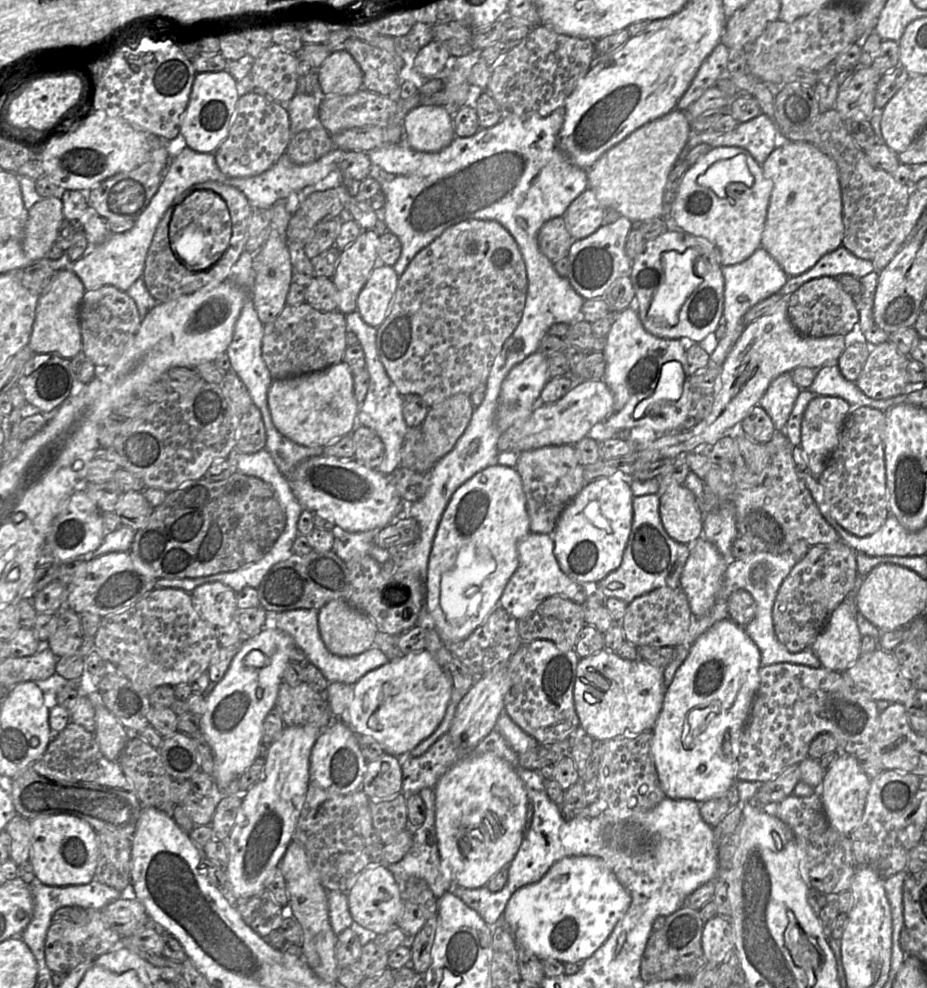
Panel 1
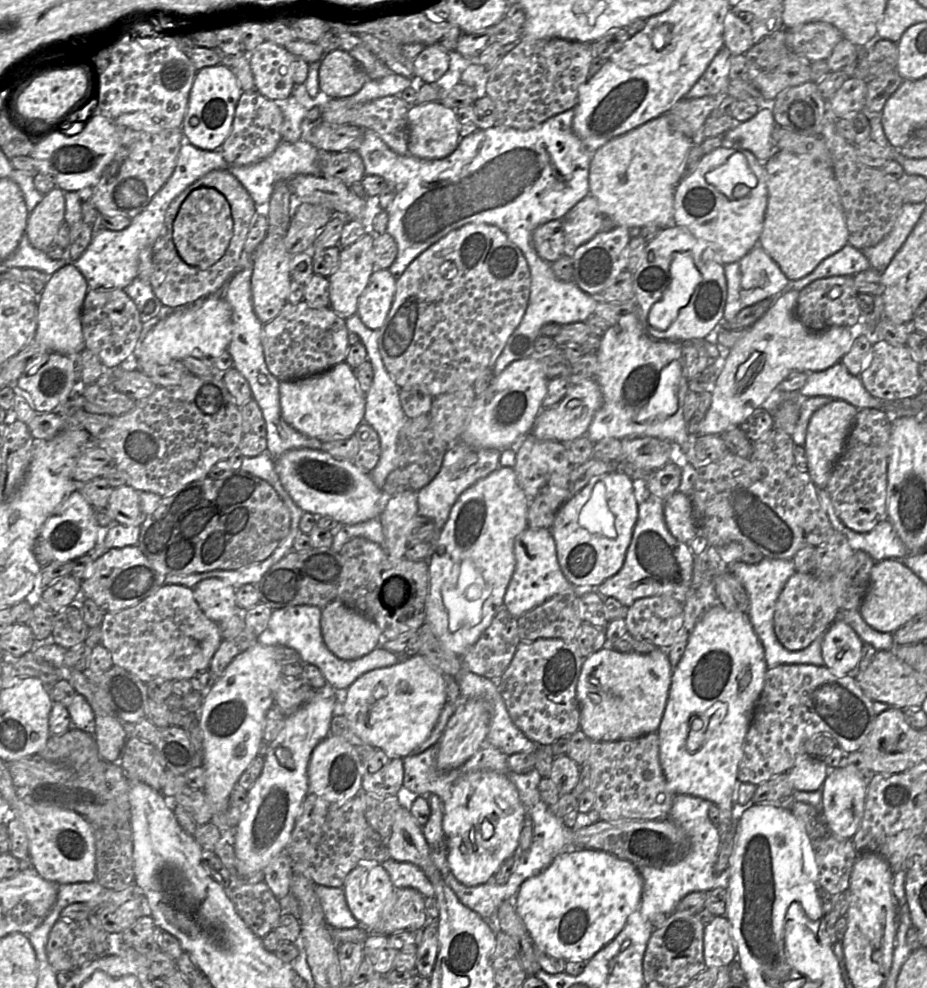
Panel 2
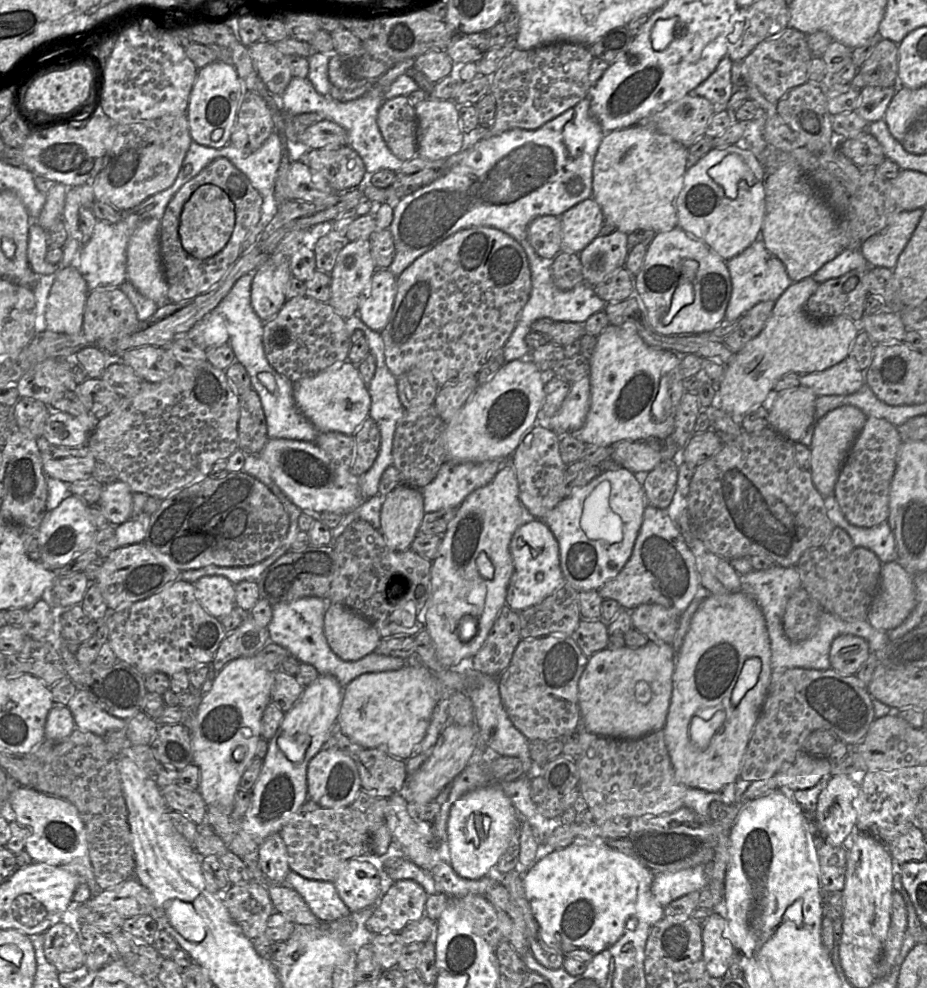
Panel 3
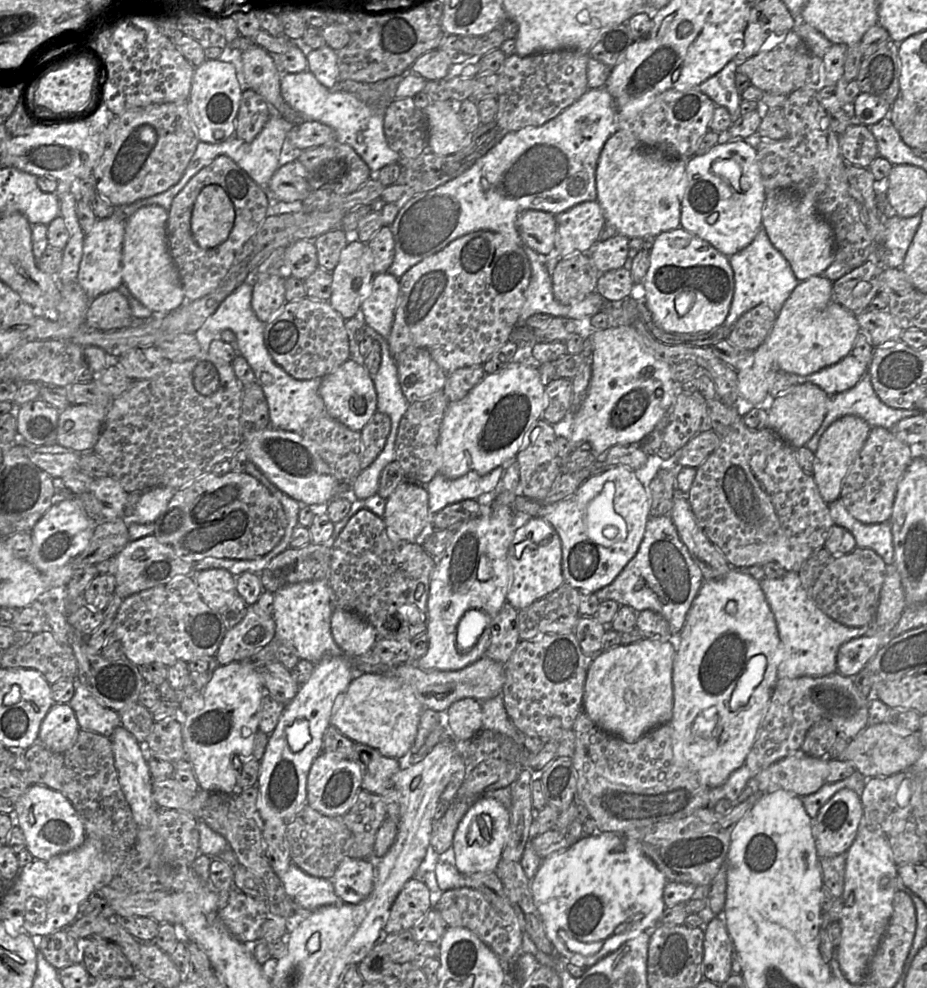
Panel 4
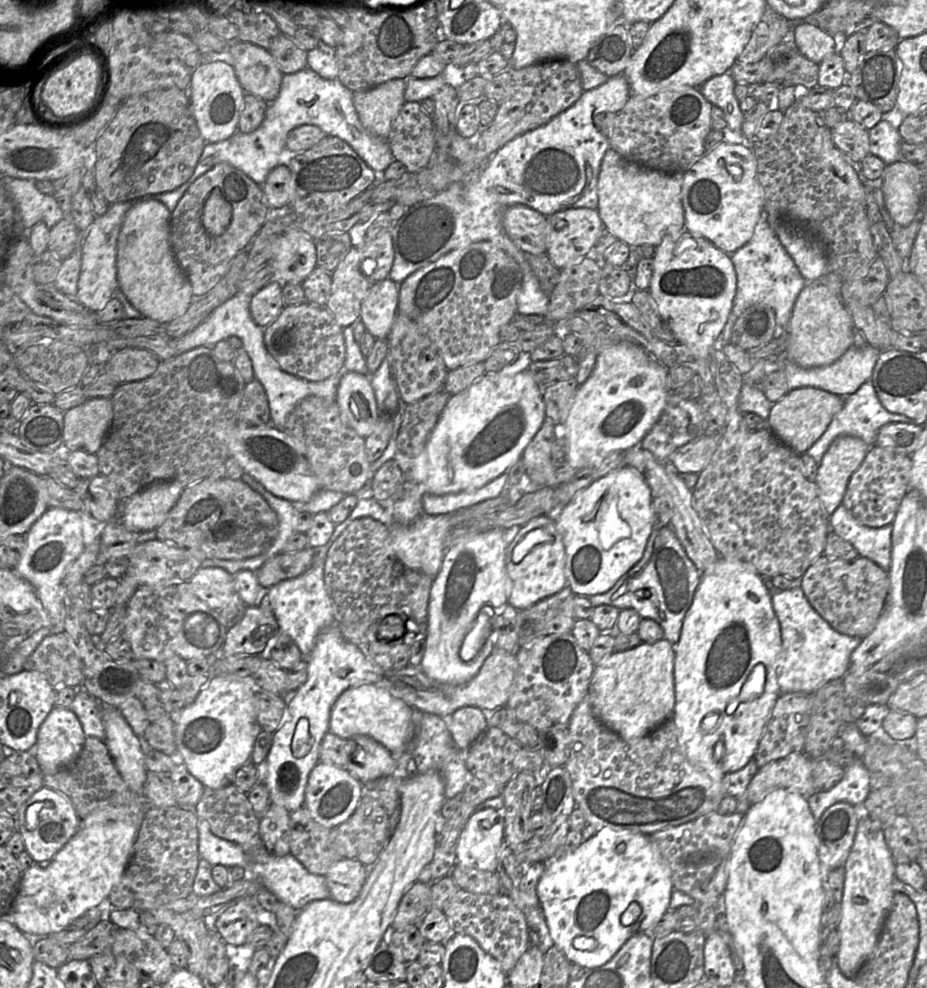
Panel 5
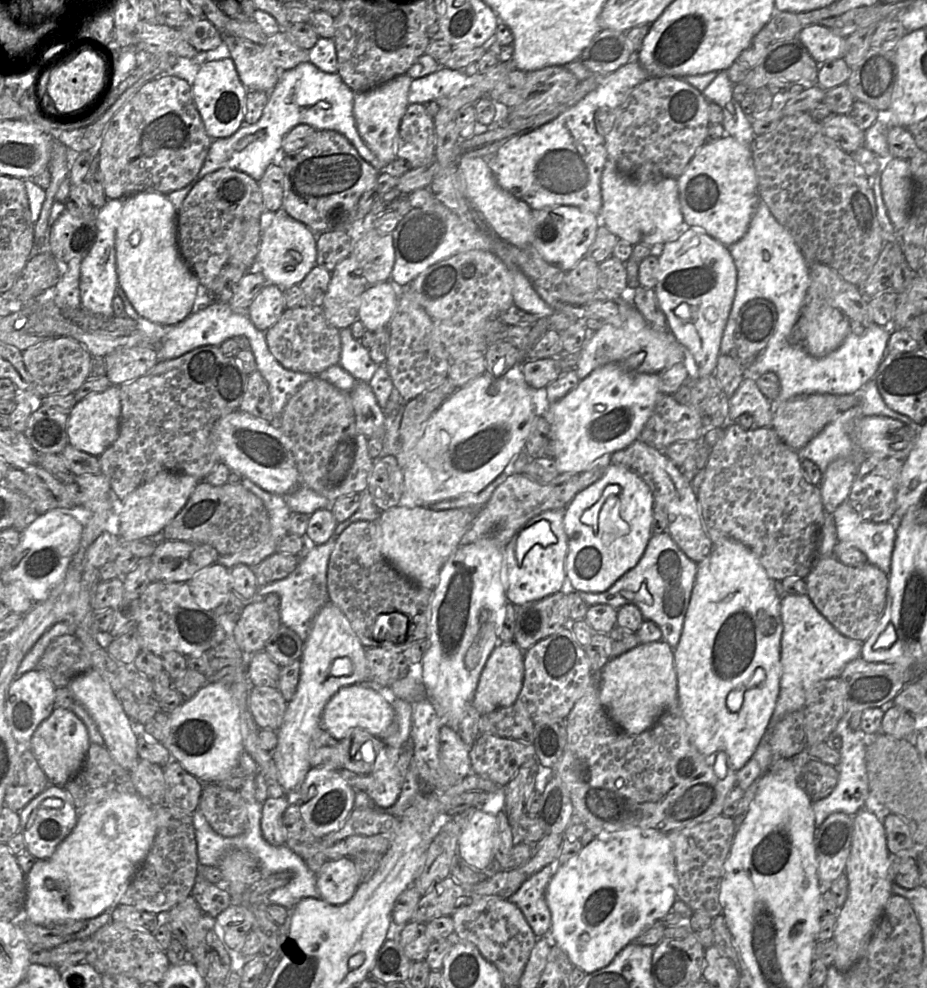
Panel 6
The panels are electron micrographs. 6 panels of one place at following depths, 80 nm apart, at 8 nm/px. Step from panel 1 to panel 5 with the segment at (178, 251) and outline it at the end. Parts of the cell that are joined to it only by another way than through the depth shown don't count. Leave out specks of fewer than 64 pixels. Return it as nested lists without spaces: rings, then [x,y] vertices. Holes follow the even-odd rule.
[[[218,188],[213,189],[203,209],[202,223],[205,230],[211,235],[220,235],[229,226],[231,218],[231,204]]]

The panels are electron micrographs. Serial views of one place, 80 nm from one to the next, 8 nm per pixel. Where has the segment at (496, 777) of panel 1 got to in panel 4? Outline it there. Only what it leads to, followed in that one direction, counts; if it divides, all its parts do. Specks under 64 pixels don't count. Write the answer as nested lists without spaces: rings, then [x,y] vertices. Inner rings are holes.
[[[494,798],[476,800],[460,820],[453,838],[455,867],[462,875],[495,871],[508,839],[510,812]]]

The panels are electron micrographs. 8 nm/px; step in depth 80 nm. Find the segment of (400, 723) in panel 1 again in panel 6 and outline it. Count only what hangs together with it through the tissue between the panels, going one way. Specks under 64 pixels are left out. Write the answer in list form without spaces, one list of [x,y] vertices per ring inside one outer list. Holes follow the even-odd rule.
[[[357,683],[341,688],[325,705],[321,716],[321,728],[340,741],[354,730],[364,730],[373,736],[384,739],[394,732],[395,713],[389,697],[380,692],[377,686]]]

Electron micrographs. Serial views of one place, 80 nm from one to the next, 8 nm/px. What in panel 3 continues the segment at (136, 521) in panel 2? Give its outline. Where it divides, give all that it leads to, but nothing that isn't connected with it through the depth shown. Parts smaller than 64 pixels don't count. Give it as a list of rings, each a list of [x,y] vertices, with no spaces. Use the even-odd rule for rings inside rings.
[[[119,480],[103,485],[98,501],[103,514],[113,526],[131,519],[132,502],[133,492],[130,486]]]

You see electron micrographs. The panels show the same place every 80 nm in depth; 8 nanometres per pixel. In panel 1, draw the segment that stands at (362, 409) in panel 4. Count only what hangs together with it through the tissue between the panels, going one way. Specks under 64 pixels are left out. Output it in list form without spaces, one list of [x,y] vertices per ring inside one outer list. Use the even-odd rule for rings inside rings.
[[[343,361],[320,371],[274,379],[267,393],[273,424],[282,435],[307,447],[324,447],[351,434],[360,408],[353,381],[353,373]]]

